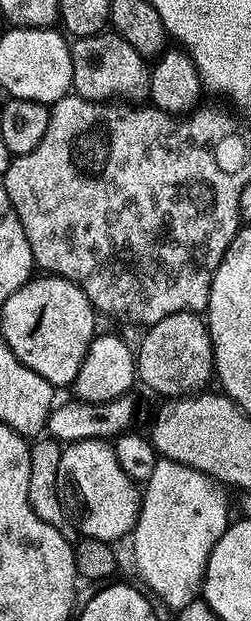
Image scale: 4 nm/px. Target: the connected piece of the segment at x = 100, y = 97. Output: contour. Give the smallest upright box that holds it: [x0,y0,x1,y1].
[70,32,150,104]

